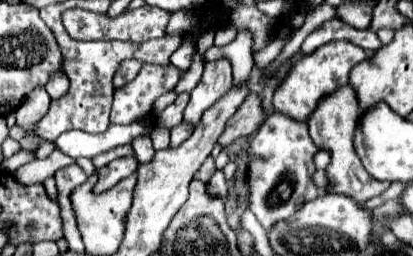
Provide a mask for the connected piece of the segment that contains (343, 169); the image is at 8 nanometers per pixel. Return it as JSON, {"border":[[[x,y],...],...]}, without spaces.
{"border":[[[344,85],[342,89],[338,89],[338,93],[332,93],[330,97],[326,97],[326,101],[322,101],[322,105],[318,105],[318,109],[314,111],[314,117],[310,117],[308,121],[308,127],[310,127],[310,137],[314,145],[318,149],[330,151],[332,155],[332,161],[326,167],[326,177],[328,177],[326,193],[350,193],[350,197],[366,203],[368,199],[384,193],[390,187],[390,183],[370,177],[360,157],[354,151],[354,131],[358,127],[360,117],[362,117],[362,111],[354,101],[354,91],[348,85]]]}

